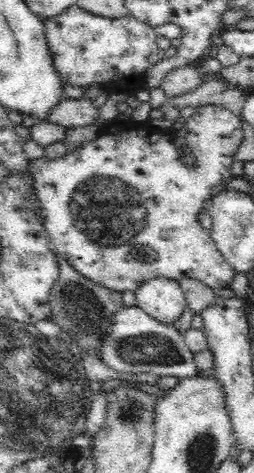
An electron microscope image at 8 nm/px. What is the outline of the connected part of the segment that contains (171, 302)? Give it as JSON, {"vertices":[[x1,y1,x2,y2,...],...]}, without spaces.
{"vertices":[[164,276,145,281,135,295,135,307,166,326,178,321,187,307,179,282]]}

